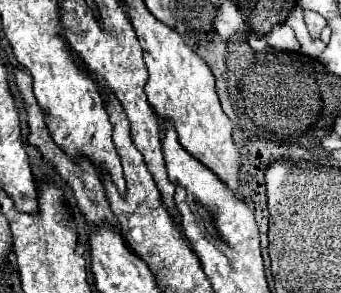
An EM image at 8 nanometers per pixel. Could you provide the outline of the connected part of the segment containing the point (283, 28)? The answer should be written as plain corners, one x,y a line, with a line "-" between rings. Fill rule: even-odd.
278,24
266,34
270,48
280,52
296,52
296,34
288,24

